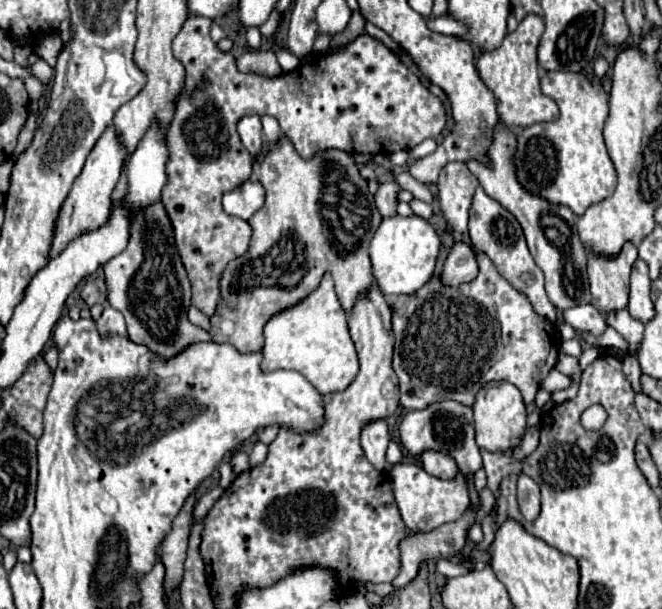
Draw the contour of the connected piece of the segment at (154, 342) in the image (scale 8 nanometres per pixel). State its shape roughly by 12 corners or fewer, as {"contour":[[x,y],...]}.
{"contour":[[161,202],[103,266],[127,336],[163,360],[209,332]]}

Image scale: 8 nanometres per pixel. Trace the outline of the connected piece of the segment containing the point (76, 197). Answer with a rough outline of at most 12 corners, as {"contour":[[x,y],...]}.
{"contour":[[109,126],[55,220],[49,260],[107,222],[125,148]]}

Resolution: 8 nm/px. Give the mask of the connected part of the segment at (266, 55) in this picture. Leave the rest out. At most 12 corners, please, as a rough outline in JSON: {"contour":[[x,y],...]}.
{"contour":[[249,50],[237,58],[245,74],[275,78],[281,66],[271,50]]}

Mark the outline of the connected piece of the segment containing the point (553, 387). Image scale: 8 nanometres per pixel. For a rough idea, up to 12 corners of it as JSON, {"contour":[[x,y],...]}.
{"contour":[[551,370],[541,388],[549,394],[571,386],[571,378]]}

